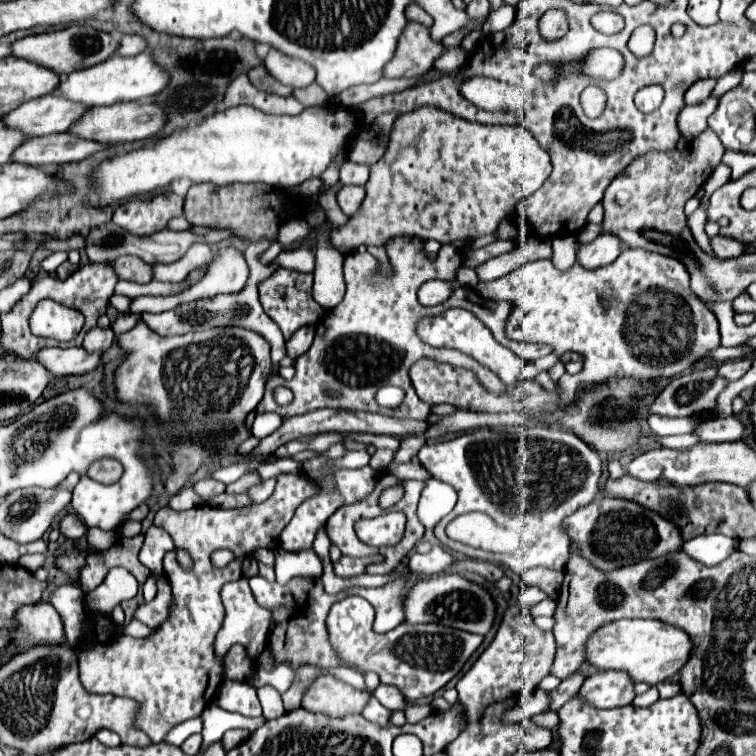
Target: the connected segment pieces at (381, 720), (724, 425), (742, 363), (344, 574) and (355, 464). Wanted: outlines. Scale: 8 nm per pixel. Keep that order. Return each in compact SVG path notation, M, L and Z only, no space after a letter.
M369 698L367 706L363 708L361 712L369 722L375 722L379 726L387 726L389 724L389 718L391 718L391 710L387 710L385 706L379 704L377 698Z
M737 416L713 418L697 428L697 436L703 442L737 442L743 438L743 432L745 424Z
M741 358L741 360L735 360L735 362L725 362L719 366L719 374L727 380L739 380L749 368L751 368L751 358Z
M343 556L339 562L333 564L333 572L339 578L355 578L367 572L367 562L361 558L347 558Z
M351 450L347 452L347 456L343 456L343 460L339 460L339 464L347 466L347 468L363 468L369 464L369 454L367 450Z

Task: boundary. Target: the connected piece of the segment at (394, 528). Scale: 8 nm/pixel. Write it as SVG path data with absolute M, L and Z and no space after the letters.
M387 512L377 518L361 518L355 522L355 532L359 540L369 546L399 544L405 532L405 514Z

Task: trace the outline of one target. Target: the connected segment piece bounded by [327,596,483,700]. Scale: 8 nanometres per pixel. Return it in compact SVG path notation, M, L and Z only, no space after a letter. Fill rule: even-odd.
M347 596L335 602L327 616L327 630L331 644L343 660L357 666L363 672L377 672L383 684L397 686L407 700L419 700L433 696L441 690L469 660L469 656L481 646L483 636L465 630L447 628L441 624L409 624L403 622L387 634L377 634L367 622L367 600L361 596Z

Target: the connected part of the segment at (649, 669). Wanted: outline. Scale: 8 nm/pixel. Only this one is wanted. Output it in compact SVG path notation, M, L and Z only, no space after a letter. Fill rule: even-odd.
M617 620L605 624L587 644L587 662L599 670L625 670L635 682L655 686L677 674L691 658L693 640L681 628L661 620Z

